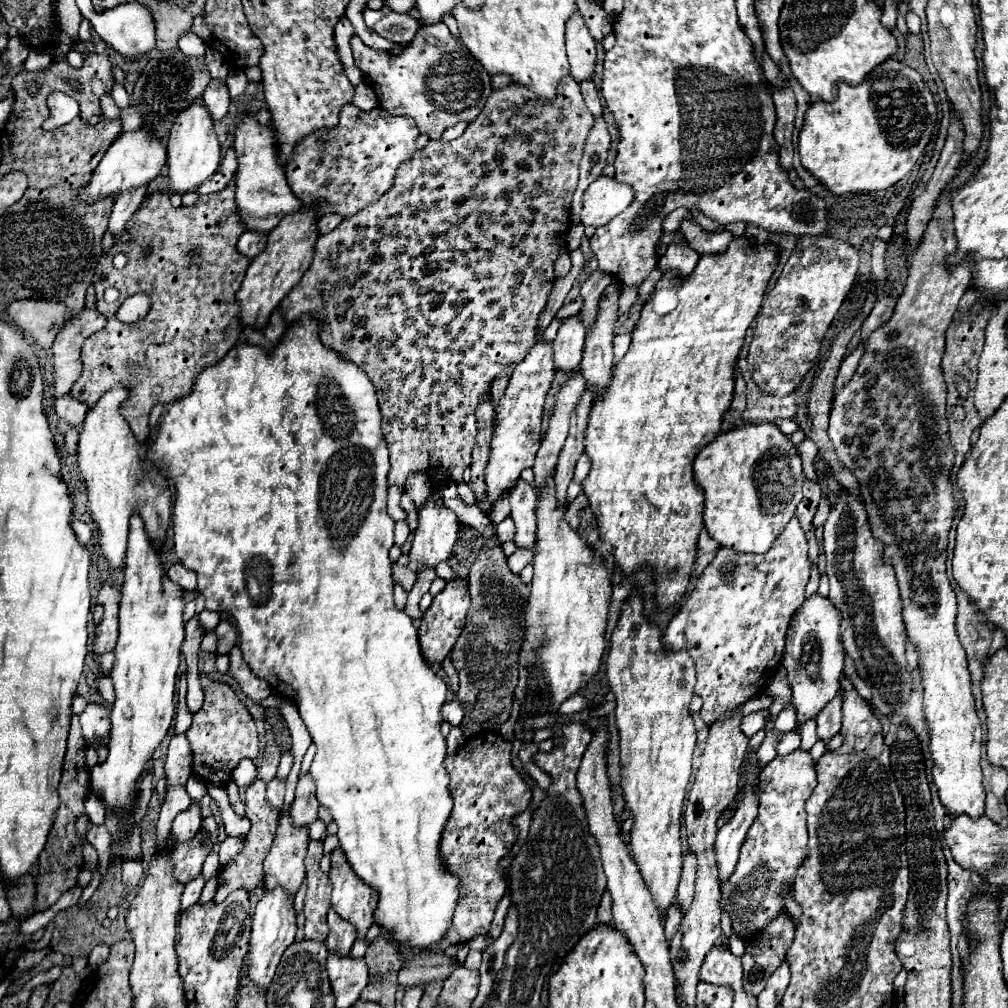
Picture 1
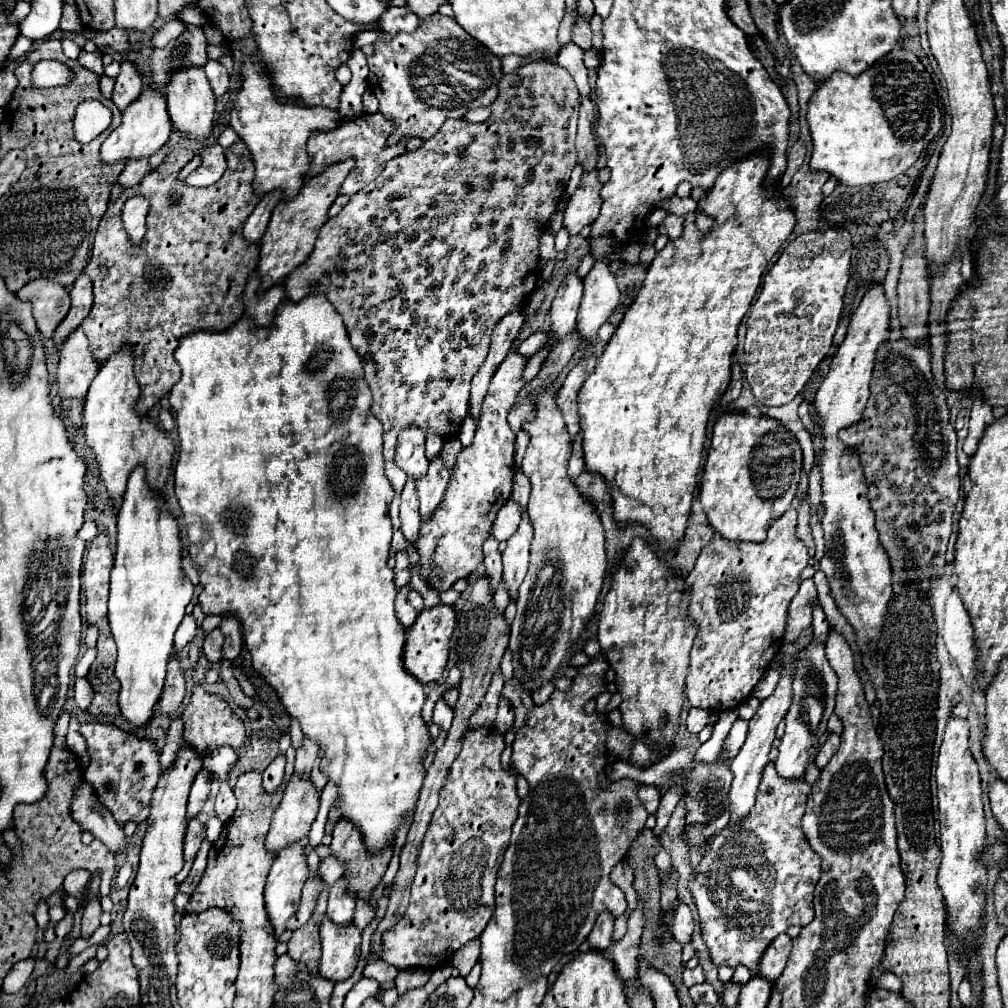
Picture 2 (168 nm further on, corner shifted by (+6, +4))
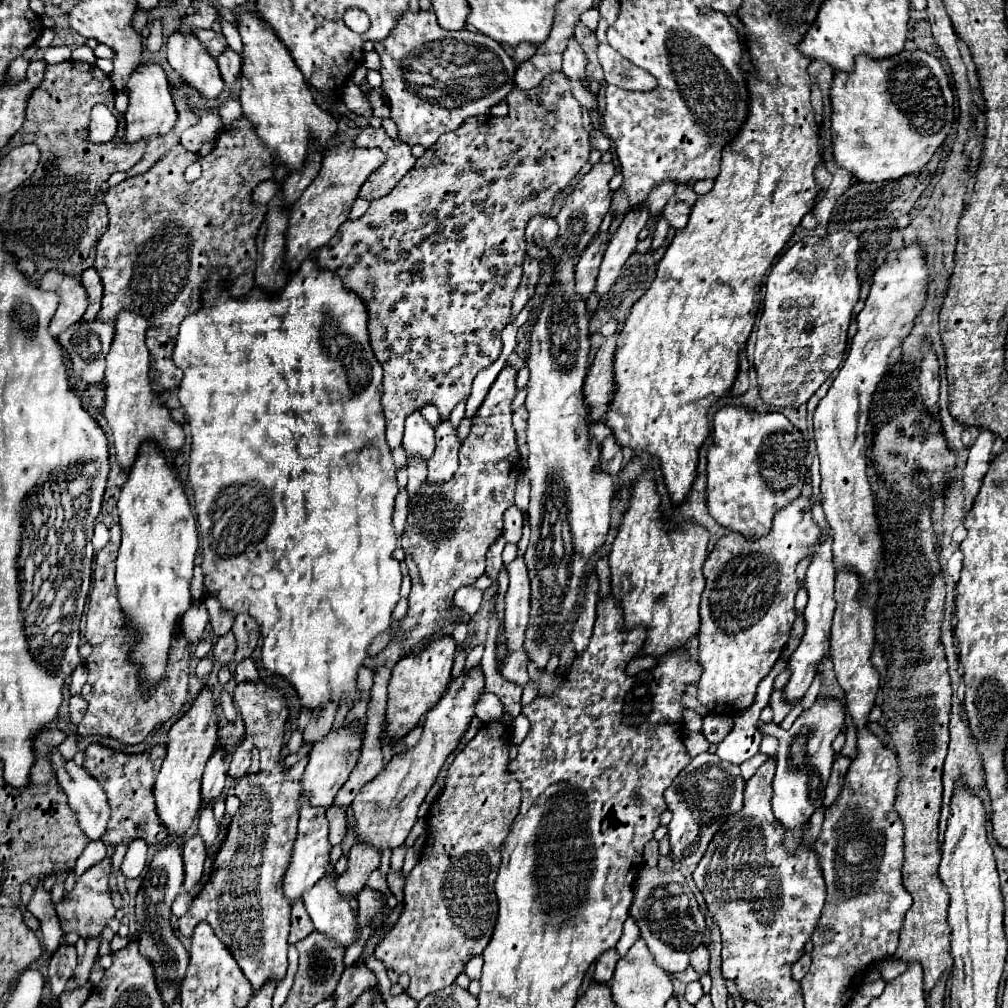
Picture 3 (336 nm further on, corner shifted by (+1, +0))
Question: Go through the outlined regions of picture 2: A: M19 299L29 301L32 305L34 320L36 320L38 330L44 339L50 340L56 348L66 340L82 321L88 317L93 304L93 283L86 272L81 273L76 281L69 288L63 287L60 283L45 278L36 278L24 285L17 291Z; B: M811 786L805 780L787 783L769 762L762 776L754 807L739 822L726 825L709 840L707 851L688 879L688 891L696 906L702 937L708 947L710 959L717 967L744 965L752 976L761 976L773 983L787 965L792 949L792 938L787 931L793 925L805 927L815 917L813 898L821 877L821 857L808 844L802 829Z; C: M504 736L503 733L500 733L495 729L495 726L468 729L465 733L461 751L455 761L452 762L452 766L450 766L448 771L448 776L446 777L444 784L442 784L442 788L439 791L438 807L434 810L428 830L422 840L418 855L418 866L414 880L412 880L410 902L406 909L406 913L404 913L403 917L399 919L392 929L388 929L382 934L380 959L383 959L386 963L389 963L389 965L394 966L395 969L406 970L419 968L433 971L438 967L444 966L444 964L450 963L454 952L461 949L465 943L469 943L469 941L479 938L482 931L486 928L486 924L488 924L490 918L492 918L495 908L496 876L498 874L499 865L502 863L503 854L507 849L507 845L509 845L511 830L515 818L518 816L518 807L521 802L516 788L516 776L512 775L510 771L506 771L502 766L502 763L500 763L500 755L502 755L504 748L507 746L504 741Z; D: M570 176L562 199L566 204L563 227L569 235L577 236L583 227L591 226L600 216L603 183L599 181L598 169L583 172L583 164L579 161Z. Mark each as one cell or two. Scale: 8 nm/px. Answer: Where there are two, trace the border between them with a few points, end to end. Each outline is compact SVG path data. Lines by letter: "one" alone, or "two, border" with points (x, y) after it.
A: two, border (69, 288), (70, 305), (68, 312), (55, 328), (51, 338)
B: two, border (785, 933), (782, 932), (761, 955), (761, 959), (758, 962), (759, 975)
C: one
D: two, border (583, 172), (575, 188), (566, 204)

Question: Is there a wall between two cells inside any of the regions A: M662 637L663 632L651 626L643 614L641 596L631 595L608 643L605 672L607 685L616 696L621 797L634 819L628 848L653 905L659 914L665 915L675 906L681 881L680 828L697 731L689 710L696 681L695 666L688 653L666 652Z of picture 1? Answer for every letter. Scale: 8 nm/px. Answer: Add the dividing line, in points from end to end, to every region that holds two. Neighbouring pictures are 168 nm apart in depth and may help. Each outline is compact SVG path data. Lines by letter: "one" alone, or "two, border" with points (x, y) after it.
A: one

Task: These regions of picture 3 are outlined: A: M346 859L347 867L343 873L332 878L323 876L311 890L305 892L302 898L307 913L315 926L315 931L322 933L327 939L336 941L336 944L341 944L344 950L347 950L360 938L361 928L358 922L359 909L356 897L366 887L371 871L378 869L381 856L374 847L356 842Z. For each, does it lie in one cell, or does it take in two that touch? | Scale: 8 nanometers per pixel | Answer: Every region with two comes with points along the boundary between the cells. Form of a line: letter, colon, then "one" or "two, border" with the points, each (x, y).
A: two, border (335, 877), (336, 890), (342, 896), (351, 895), (355, 897)

